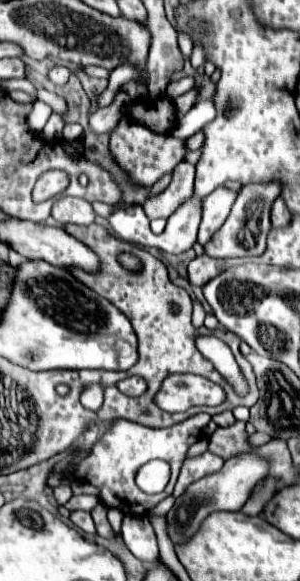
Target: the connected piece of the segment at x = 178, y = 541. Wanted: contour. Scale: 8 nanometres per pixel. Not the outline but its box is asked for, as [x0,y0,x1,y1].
[166,455,268,547]

